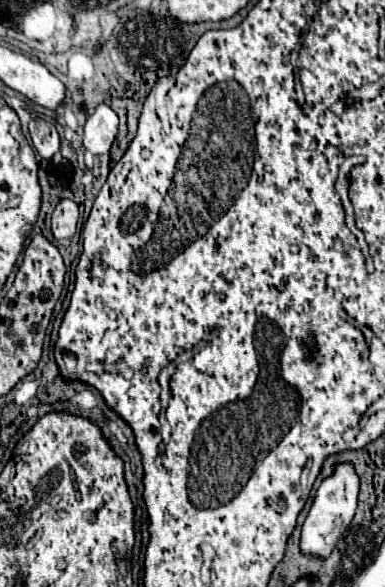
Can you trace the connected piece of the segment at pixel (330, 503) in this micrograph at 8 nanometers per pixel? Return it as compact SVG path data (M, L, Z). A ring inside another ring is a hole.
M351 462L337 464L333 474L329 478L325 478L321 482L321 486L317 488L311 510L301 528L301 550L303 552L317 554L321 558L331 554L339 536L349 526L349 522L357 510L357 494L359 494L359 476L355 472L355 466Z

